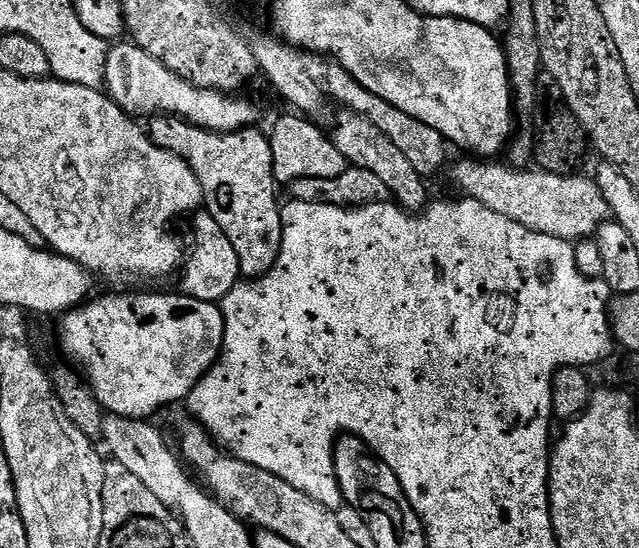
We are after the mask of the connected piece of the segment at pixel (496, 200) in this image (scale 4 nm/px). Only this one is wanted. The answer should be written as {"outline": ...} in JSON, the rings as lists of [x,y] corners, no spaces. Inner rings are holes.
{"outline":[[[472,157],[464,160],[452,171],[452,179],[464,190],[469,199],[510,217],[518,225],[531,231],[546,233],[550,237],[577,241],[595,236],[597,227],[607,223],[610,212],[602,189],[595,178],[583,179],[583,174],[552,175],[539,169],[517,169],[511,165],[499,167],[496,161],[477,161]],[[533,170],[533,171],[532,171]]]}

